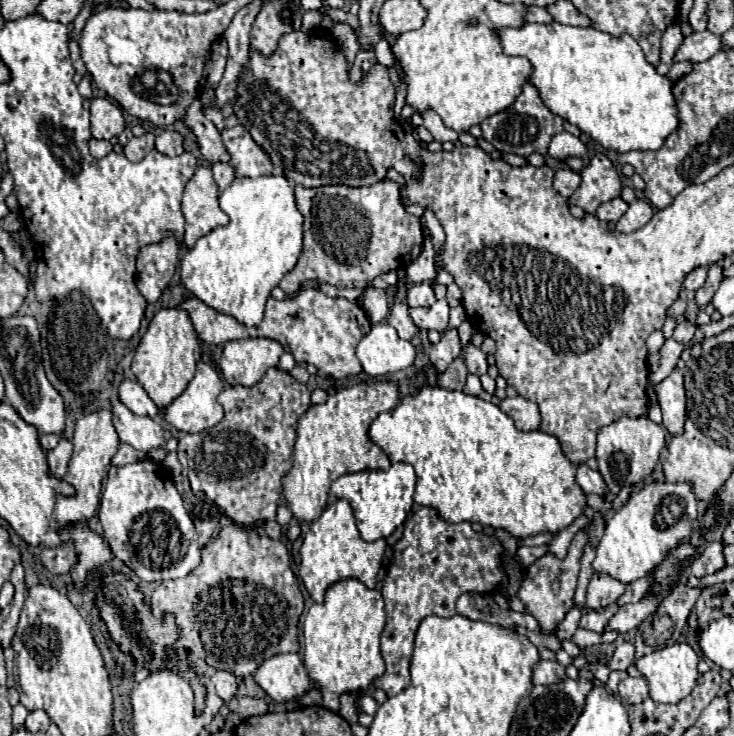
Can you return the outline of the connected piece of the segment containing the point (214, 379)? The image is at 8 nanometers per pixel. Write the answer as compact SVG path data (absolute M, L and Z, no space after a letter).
M198 362L196 376L190 380L188 388L164 410L164 420L168 424L172 424L174 428L178 428L180 432L188 432L188 434L196 434L196 432L214 428L224 418L224 408L216 400L220 392L222 392L222 380L220 380L216 368L206 362Z

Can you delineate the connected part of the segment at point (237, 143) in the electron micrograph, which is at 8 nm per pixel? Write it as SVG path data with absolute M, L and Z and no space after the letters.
M242 124L222 130L222 140L238 176L258 178L272 174L274 164L270 162L270 156L252 140L252 136L248 136L248 130Z

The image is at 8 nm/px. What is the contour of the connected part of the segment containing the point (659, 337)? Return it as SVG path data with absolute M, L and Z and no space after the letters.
M654 330L654 332L648 336L648 340L646 340L646 346L648 346L648 352L650 352L650 354L656 352L656 350L660 350L662 344L664 344L664 332L662 332L662 330Z

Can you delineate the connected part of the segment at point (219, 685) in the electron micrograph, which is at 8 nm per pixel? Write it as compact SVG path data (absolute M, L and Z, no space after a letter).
M218 670L218 672L214 672L214 674L212 674L212 684L216 686L218 696L220 696L226 704L234 698L238 682L236 682L236 676L234 676L232 672L226 672L226 670Z

